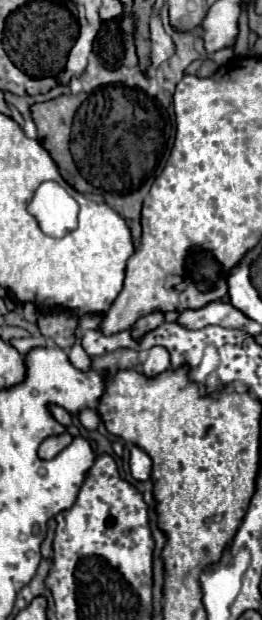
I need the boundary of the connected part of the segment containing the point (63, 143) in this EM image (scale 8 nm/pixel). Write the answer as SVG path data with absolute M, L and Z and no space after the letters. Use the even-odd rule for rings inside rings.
M63 94L59 98L53 98L53 100L47 100L47 102L41 102L41 104L33 104L31 106L31 118L37 126L37 136L39 136L39 142L41 146L51 154L51 158L55 160L57 168L59 168L59 174L63 176L63 180L73 186L75 190L83 192L83 194L89 194L93 188L79 176L75 164L73 164L73 158L71 158L71 152L69 152L69 132L71 132L71 118L77 110L77 106L81 104L81 98L75 96L75 94Z

